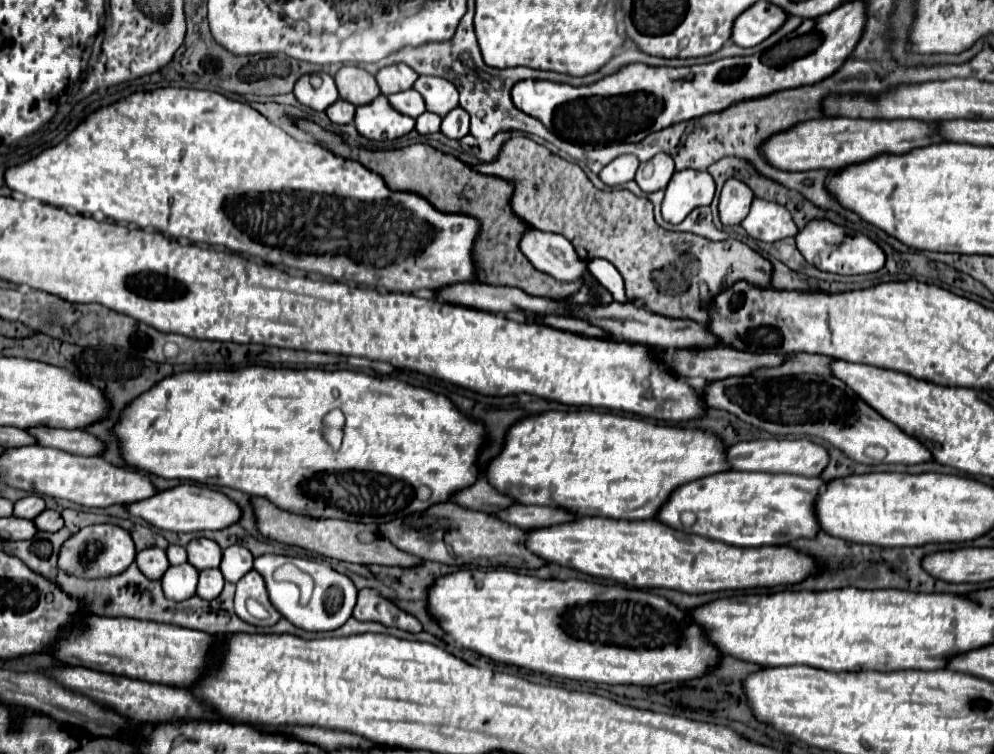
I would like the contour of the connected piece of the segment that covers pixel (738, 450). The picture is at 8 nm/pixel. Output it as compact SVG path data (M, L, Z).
M800 438L800 440L752 440L740 442L728 448L728 460L732 470L750 470L750 472L786 472L786 474L802 474L802 476L820 476L822 470L830 462L830 454L824 446Z

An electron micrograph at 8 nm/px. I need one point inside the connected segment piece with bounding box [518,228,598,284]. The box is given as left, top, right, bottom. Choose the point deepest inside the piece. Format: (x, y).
(553, 254)

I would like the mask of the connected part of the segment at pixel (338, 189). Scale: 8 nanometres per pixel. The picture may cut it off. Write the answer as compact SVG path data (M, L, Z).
M156 88L156 90L150 90L150 92L134 92L130 94L128 98L122 98L110 106L102 106L98 108L96 112L88 114L60 144L56 144L54 148L48 148L44 152L40 152L36 158L28 160L28 162L22 162L22 164L16 164L12 168L8 168L4 172L4 180L6 180L6 186L10 190L18 190L22 192L24 196L28 198L34 198L34 200L40 200L40 202L46 202L50 206L56 206L56 208L66 208L66 210L72 210L72 212L78 212L78 214L84 214L84 216L92 216L96 210L102 210L108 218L114 218L116 222L134 222L138 228L156 228L160 232L168 232L170 236L174 238L188 238L190 242L206 242L206 244L212 244L212 246L226 246L230 248L232 252L240 252L240 254L250 254L250 256L260 256L266 264L284 264L288 268L298 268L298 270L304 270L304 272L312 272L312 274L322 274L326 278L332 278L336 282L354 282L354 284L362 284L362 286L370 286L370 288L386 288L390 292L412 292L412 290L420 290L420 288L430 288L430 290L438 290L446 284L456 284L456 282L470 282L474 280L474 270L470 270L470 238L474 238L474 218L462 218L458 214L438 214L438 210L430 210L430 206L426 206L426 202L422 202L422 198L414 198L414 194L394 194L392 190L386 190L386 184L382 182L382 178L378 178L376 174L370 174L370 170L366 170L360 162L354 162L354 160L346 160L346 158L340 158L336 154L332 154L330 150L326 150L324 146L314 146L314 142L300 142L292 136L288 136L282 128L270 124L260 112L256 112L252 106L248 104L242 104L242 102L236 102L236 100L230 100L218 92L208 92L208 90L196 90L196 88Z

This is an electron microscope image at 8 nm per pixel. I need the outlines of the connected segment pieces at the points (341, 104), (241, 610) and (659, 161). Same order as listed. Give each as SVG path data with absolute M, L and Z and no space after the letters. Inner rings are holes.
M342 98L338 102L334 102L334 106L330 106L326 110L328 118L334 124L350 124L354 120L354 112L356 112L356 106L352 102L344 102Z
M250 570L250 574L246 574L246 576L236 584L234 612L238 614L238 618L242 618L244 622L254 624L254 626L274 626L274 624L282 618L282 614L270 604L268 592L266 592L266 586L264 586L264 578L262 578L256 570ZM248 598L258 600L258 602L270 612L270 618L268 618L268 620L258 620L258 618L250 616L248 610L246 610L246 600L248 600Z
M662 152L650 158L648 162L642 162L634 180L642 192L650 194L650 192L666 188L672 174L674 174L674 160L670 154Z

